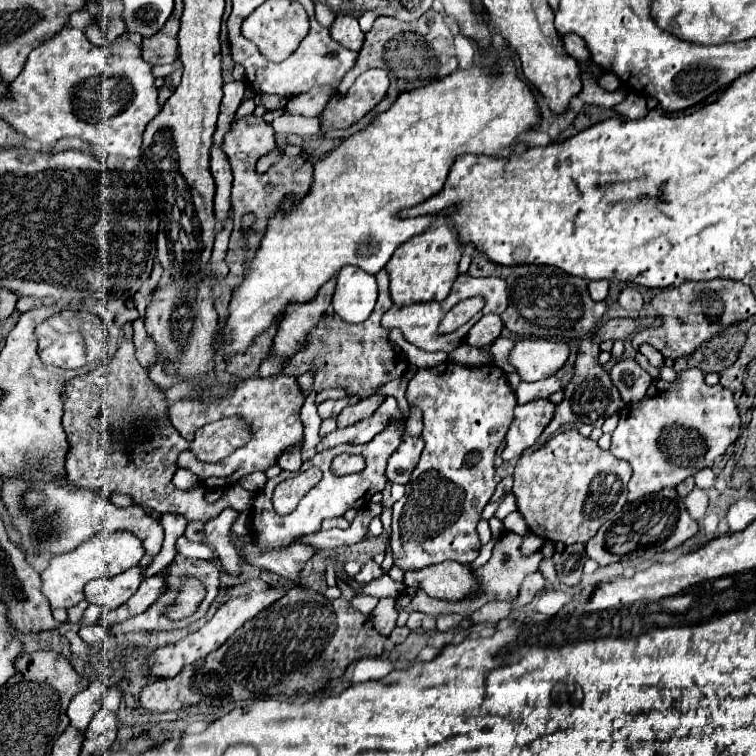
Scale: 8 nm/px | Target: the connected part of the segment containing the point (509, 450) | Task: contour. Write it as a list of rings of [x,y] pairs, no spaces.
[[[534,399],[530,403],[518,405],[514,411],[514,421],[506,433],[502,459],[510,461],[512,457],[518,457],[524,449],[532,447],[546,425],[552,421],[554,409],[556,403],[552,403],[550,399]]]

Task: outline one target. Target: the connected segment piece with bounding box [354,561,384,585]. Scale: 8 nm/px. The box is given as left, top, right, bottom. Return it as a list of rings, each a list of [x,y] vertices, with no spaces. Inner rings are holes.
[[[368,561],[354,579],[356,579],[360,585],[366,585],[366,583],[370,583],[372,579],[378,579],[378,577],[382,577],[382,575],[384,575],[382,567],[380,567],[376,561]]]

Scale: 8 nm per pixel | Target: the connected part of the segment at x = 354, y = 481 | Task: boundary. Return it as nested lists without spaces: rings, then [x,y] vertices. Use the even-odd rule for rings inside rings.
[[[392,421],[388,423],[380,433],[378,437],[374,437],[372,441],[364,443],[364,445],[338,445],[334,449],[328,449],[328,451],[322,451],[322,453],[316,453],[314,457],[310,457],[308,461],[302,463],[300,471],[306,471],[310,467],[318,467],[322,469],[322,479],[320,483],[310,489],[304,499],[298,503],[296,511],[292,511],[290,515],[278,515],[272,507],[272,491],[278,483],[282,483],[284,479],[290,479],[294,477],[296,473],[290,473],[290,471],[282,471],[278,477],[274,479],[268,479],[266,487],[258,493],[256,497],[256,503],[254,503],[254,513],[252,513],[252,533],[254,533],[254,539],[262,545],[262,547],[282,547],[282,545],[290,545],[294,543],[300,535],[308,535],[308,533],[316,533],[320,529],[320,523],[322,519],[326,517],[338,517],[338,515],[344,515],[348,509],[360,509],[362,505],[370,503],[370,497],[374,493],[380,493],[386,485],[386,465],[388,465],[388,459],[390,455],[400,447],[402,443],[402,435],[404,435],[404,427],[398,423],[398,421]],[[340,453],[354,453],[354,455],[360,455],[364,457],[366,461],[366,467],[358,473],[350,473],[350,475],[336,475],[332,471],[332,461],[336,455]]]

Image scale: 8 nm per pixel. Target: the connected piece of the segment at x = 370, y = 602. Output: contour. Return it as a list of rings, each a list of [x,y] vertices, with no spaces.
[[[355,597],[351,601],[351,605],[354,609],[360,611],[365,615],[370,615],[374,610],[374,607],[378,605],[379,599],[376,597]]]

